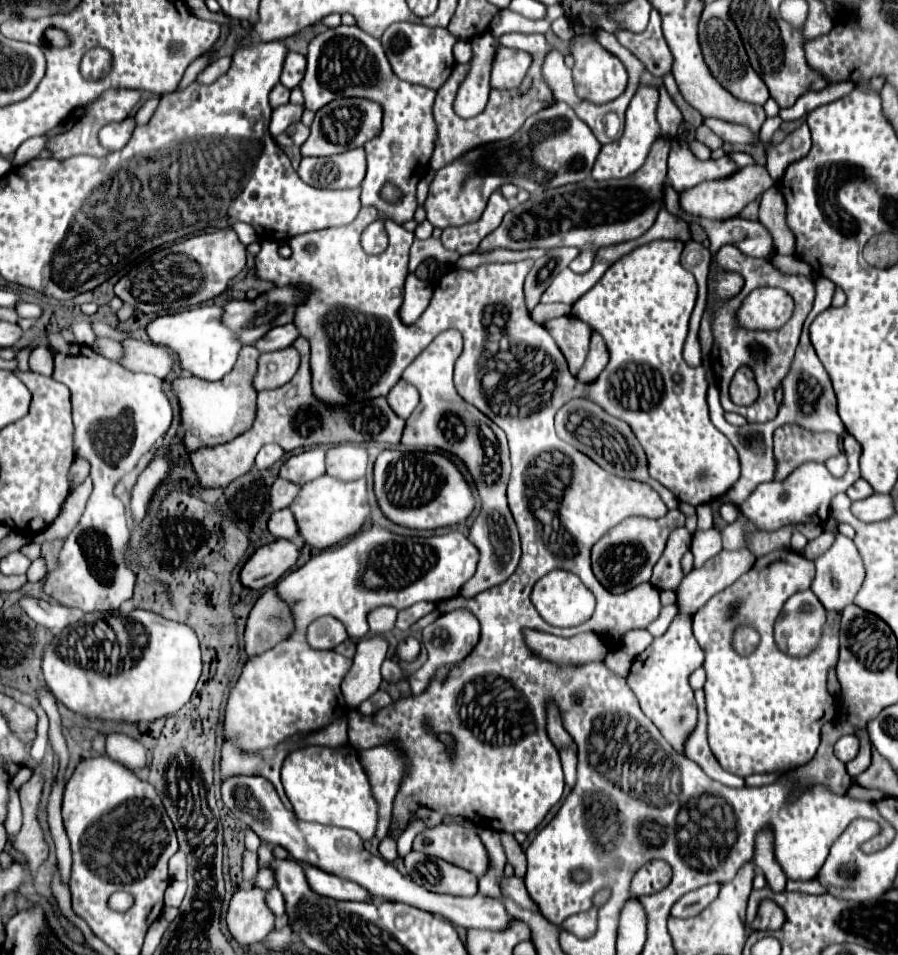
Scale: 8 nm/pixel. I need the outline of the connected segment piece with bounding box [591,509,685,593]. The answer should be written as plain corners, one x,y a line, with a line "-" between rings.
673,509
665,517
659,517
659,519
629,517
621,521
593,545
591,559
593,559
595,577
611,593
623,593
639,583
649,581
651,571
665,549
669,533
677,527
683,527
683,523
685,523
685,515
679,509

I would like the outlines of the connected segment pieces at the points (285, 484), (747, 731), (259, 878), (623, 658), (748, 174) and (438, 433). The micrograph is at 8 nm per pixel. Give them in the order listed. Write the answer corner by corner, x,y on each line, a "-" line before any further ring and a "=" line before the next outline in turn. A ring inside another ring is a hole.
277,479
271,487
271,507
277,511
277,509
285,509
289,507
295,497
297,497
297,491
301,491
301,485
293,483
293,481
285,481
285,479
=
775,549
755,561
755,565
743,573
733,585
723,589
721,593
713,595
707,605
693,615
693,633
699,641
701,649
705,651
706,681
704,684
707,733
709,746
715,753
717,761
725,771
733,775
747,777
753,773
773,773
773,771
787,771
797,765
805,765
813,759
819,747
819,733
825,721
833,721
837,717
835,697
827,689
827,675
829,669
837,665
839,659
839,631
840,614
828,611
827,620
823,627
821,641
817,643
815,651
805,657
793,657
781,651
773,639
773,627
777,615
781,613
785,601
803,589
809,589
815,575
813,561
807,561
803,555
787,549
-
739,627
753,627
759,633
759,645
751,655
739,655
733,649
733,635
=
261,867
261,869
257,871
257,875
255,875
255,885
261,887
261,889
271,889
271,887
275,885
275,879
273,879
271,869
=
617,649
617,651
609,651
607,657
605,657
605,665
607,665
611,671
615,671
617,675
621,675
621,677
627,677
627,675
629,675
631,663
633,663
633,657
621,653
619,649
=
761,165
741,167
733,177
725,181
705,181
697,185
695,189
687,189
681,193
681,207
697,217
709,217
709,219
731,219
741,213
741,209
751,203
757,195
765,193
769,187
773,187
773,179
769,179
769,173
=
449,329
435,339
403,373
403,379
415,385
421,393
421,401
417,409
407,419
403,431
403,445
415,445
419,449
443,449
457,457
461,457
475,479
479,497
481,497
481,513
469,529
469,541
479,549
481,559
477,573
471,577
469,583
461,589
461,595
477,595
485,589
491,589
503,583
517,567
521,557
519,533
509,507
507,507
507,481
511,473
509,463
509,449
505,433
485,417
477,407
469,405
453,385
453,365
463,351
463,337
459,331

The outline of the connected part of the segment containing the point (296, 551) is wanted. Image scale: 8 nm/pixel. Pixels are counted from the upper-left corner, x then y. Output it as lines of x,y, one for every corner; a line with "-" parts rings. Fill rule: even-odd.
275,539
259,547
241,569
241,583
249,589
263,589
277,583
299,559
301,547
293,541

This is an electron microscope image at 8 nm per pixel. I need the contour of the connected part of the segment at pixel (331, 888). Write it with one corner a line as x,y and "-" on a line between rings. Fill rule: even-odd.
305,867
305,877
309,887
321,895
321,897
331,897
337,901
367,901
369,893
361,885
341,879
337,875
329,875
327,871
321,871
319,867

